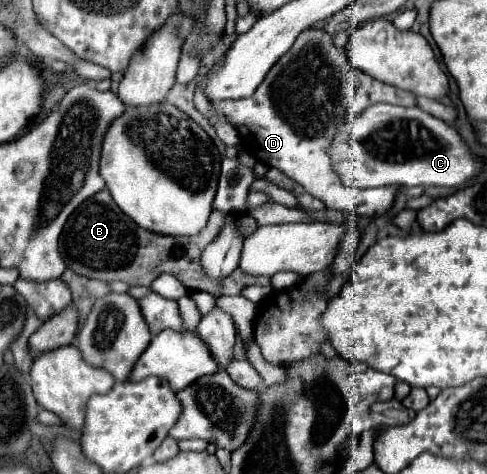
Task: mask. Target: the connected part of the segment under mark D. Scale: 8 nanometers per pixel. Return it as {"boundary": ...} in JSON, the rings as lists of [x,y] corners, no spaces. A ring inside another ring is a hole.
{"boundary":[[[307,29],[269,69],[269,75],[251,97],[211,103],[211,113],[215,119],[223,117],[237,129],[241,147],[259,163],[281,169],[289,179],[297,181],[329,209],[373,217],[383,215],[391,207],[397,187],[351,189],[339,181],[339,175],[333,173],[331,159],[327,155],[327,147],[341,121],[353,111],[363,111],[373,103],[413,107],[415,97],[387,83],[379,83],[377,79],[371,79],[371,75],[351,67],[345,57],[345,49],[337,49],[331,35],[321,29]]]}

